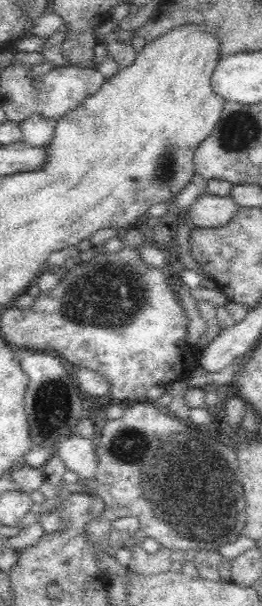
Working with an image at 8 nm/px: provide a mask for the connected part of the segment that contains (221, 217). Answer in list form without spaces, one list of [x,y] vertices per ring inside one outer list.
[[[202,194],[186,211],[195,228],[217,228],[228,224],[239,212],[232,198]]]

